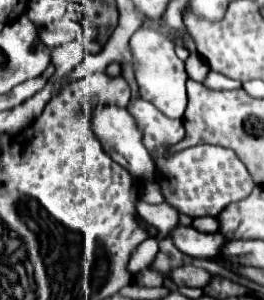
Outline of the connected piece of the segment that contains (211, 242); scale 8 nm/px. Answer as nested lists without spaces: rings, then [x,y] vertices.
[[[183,227],[175,229],[171,233],[175,245],[179,251],[191,255],[191,257],[203,257],[203,259],[217,259],[221,257],[221,249],[229,243],[229,239],[221,233],[201,233],[193,227]]]

